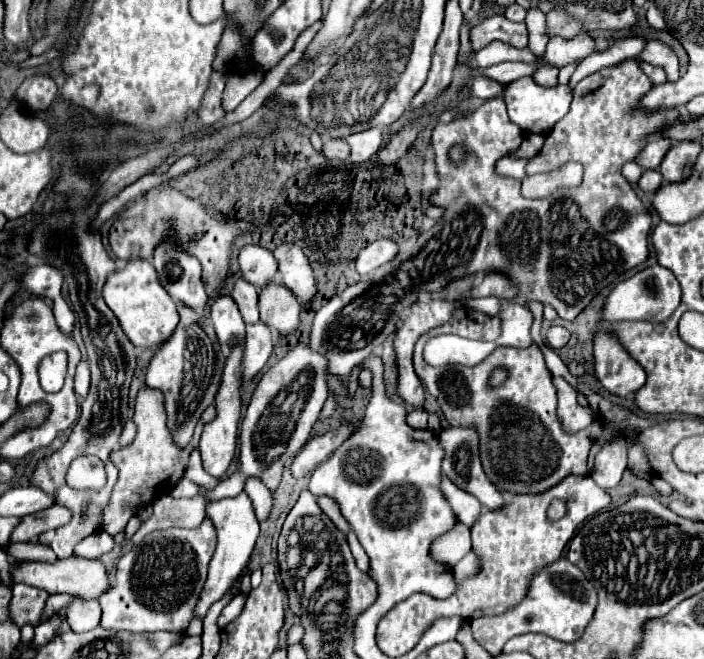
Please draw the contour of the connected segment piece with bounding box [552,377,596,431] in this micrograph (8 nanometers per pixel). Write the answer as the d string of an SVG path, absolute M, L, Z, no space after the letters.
M552 377L552 383L556 387L558 415L564 423L564 429L566 431L580 431L582 427L588 427L596 419L596 415L592 409L578 403L576 389L564 377Z

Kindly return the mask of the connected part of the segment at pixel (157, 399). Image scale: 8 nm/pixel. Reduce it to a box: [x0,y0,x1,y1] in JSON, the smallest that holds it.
[102,387,214,535]

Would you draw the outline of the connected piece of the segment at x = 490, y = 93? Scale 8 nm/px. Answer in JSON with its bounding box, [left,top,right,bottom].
[470,77,508,99]

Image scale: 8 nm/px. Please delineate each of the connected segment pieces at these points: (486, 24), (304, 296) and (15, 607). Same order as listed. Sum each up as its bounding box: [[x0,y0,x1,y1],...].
[[470,15,528,51],[274,243,316,303],[10,583,50,627]]

